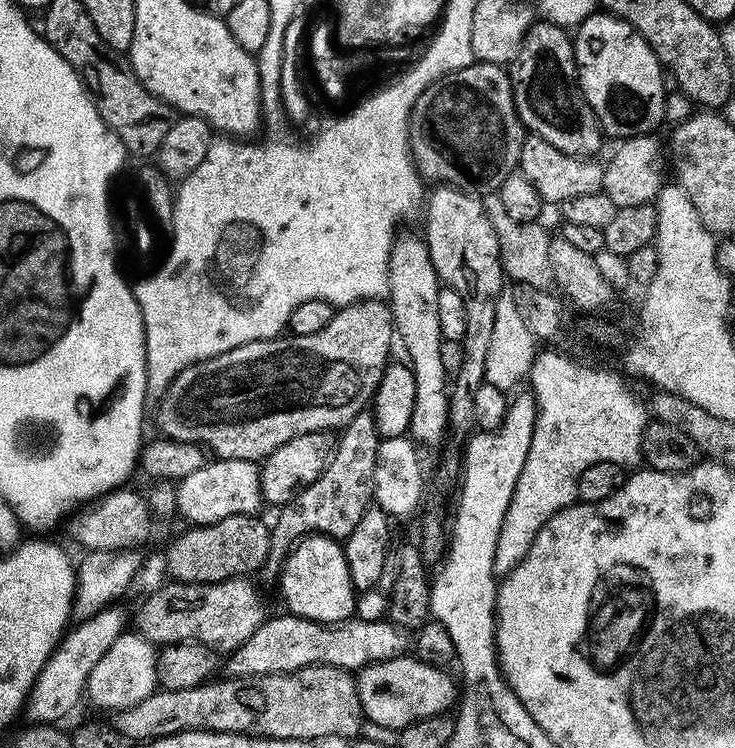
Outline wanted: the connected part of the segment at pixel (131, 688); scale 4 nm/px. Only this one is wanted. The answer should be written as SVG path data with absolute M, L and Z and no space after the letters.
M126 630L102 654L98 666L90 670L90 678L86 689L86 700L96 708L105 708L111 714L119 714L125 708L134 706L146 698L150 698L152 692L157 691L156 682L156 653L157 645L149 642L144 636L135 630Z

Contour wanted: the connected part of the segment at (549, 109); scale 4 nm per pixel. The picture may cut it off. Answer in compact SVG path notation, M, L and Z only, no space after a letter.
M534 22L520 43L516 57L510 61L512 93L518 118L533 136L546 138L550 146L558 146L562 154L595 157L600 143L606 140L595 118L580 120L589 115L588 103L576 77L574 40L559 24Z

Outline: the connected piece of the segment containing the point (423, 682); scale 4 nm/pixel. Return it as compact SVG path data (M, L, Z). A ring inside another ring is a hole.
M408 654L362 668L355 677L361 713L366 717L367 723L393 730L405 728L415 720L445 715L458 696L457 685L456 688L452 685L448 674L447 671L431 668L429 664L423 664Z

